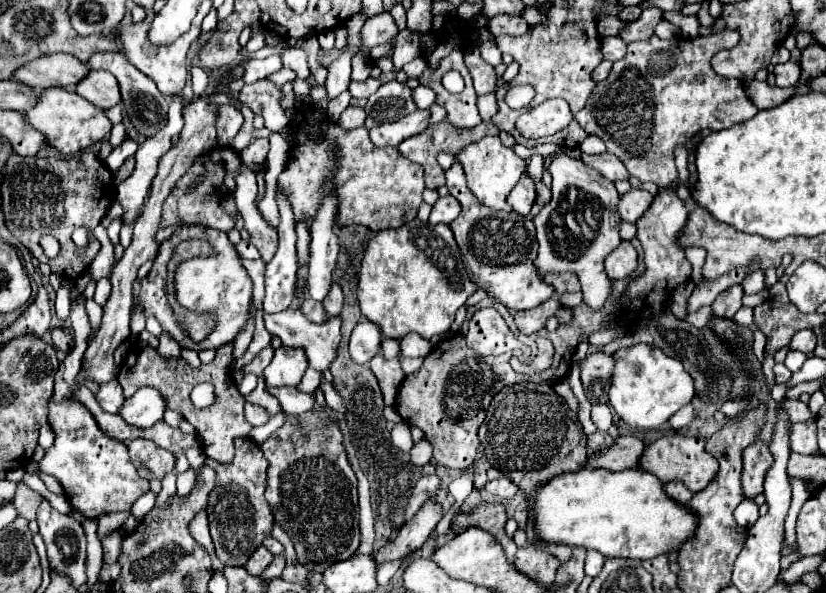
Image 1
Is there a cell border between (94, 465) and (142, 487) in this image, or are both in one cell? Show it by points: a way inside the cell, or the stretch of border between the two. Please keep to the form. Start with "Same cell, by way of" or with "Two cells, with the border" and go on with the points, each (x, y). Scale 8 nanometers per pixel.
Same cell, by way of (105, 474)

